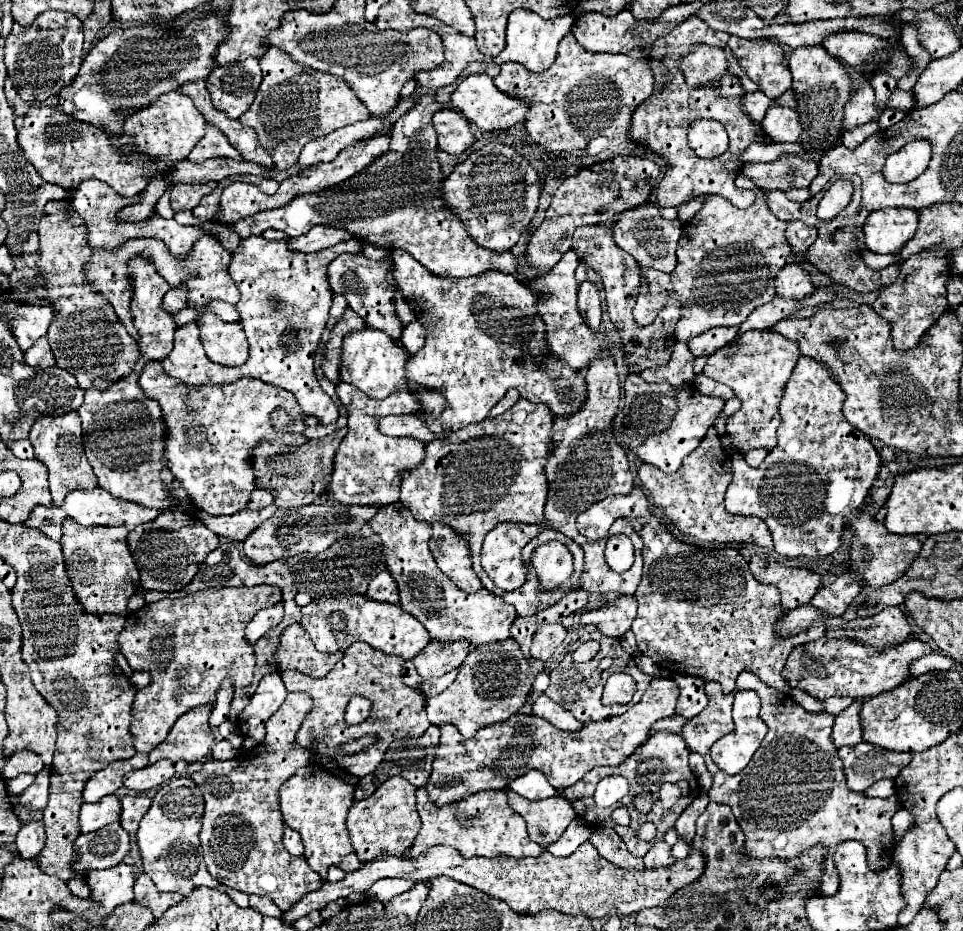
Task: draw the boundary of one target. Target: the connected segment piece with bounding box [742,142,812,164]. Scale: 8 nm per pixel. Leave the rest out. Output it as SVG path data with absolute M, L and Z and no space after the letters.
M754 142L752 146L748 146L748 150L744 150L742 154L742 162L744 164L752 164L752 162L770 162L776 160L780 154L784 152L792 152L792 154L800 154L804 158L812 158L812 154L804 154L800 150L800 146L796 144L784 144L784 142L772 142L772 144L760 144Z

